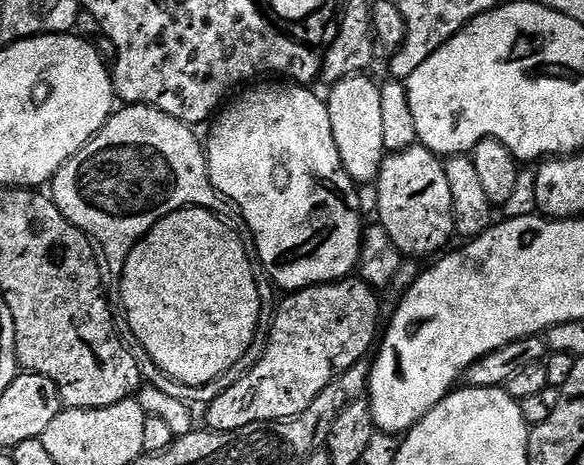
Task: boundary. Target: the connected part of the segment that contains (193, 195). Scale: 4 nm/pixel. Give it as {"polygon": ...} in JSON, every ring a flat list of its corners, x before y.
{"polygon":[[131,104,121,109,114,111,113,115,110,116,109,121,96,133,88,142,86,142,80,150,75,153,68,160,68,162,62,166,61,169,57,172,57,175,53,177,51,181,51,199,54,204,57,205,57,208,67,217,67,219,72,222,75,227,81,229,86,236,92,238,98,245,101,244,105,247,105,256,103,252,103,260,107,265,107,276,113,279,113,282,120,281,123,270,125,269,125,263,127,258,131,254,131,250,140,242,140,240,148,234,148,232,153,229,153,227,160,222,163,218,167,218,167,214,172,212,177,212,181,208,205,208,209,212,216,212,218,216,225,218,227,217,228,223,231,225,234,232,238,234,248,233,249,227,247,222,243,218,243,214,236,210,231,211,231,201,220,192,211,182,209,177,209,162,207,159,206,149,203,147,202,141,201,144,197,141,197,136,190,125,179,122,175,118,171,118,167,114,160,112,158,108,149,108,145,104]]}

